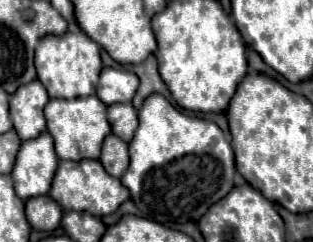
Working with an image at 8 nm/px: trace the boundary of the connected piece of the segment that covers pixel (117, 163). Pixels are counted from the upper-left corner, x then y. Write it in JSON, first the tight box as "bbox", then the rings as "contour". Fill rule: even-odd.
{"bbox":[99,133,129,177],"contour":[[[113,133],[107,135],[105,141],[103,141],[99,161],[101,161],[101,165],[105,165],[107,173],[113,173],[113,177],[121,177],[123,171],[127,169],[127,165],[129,165],[127,143]]]}

